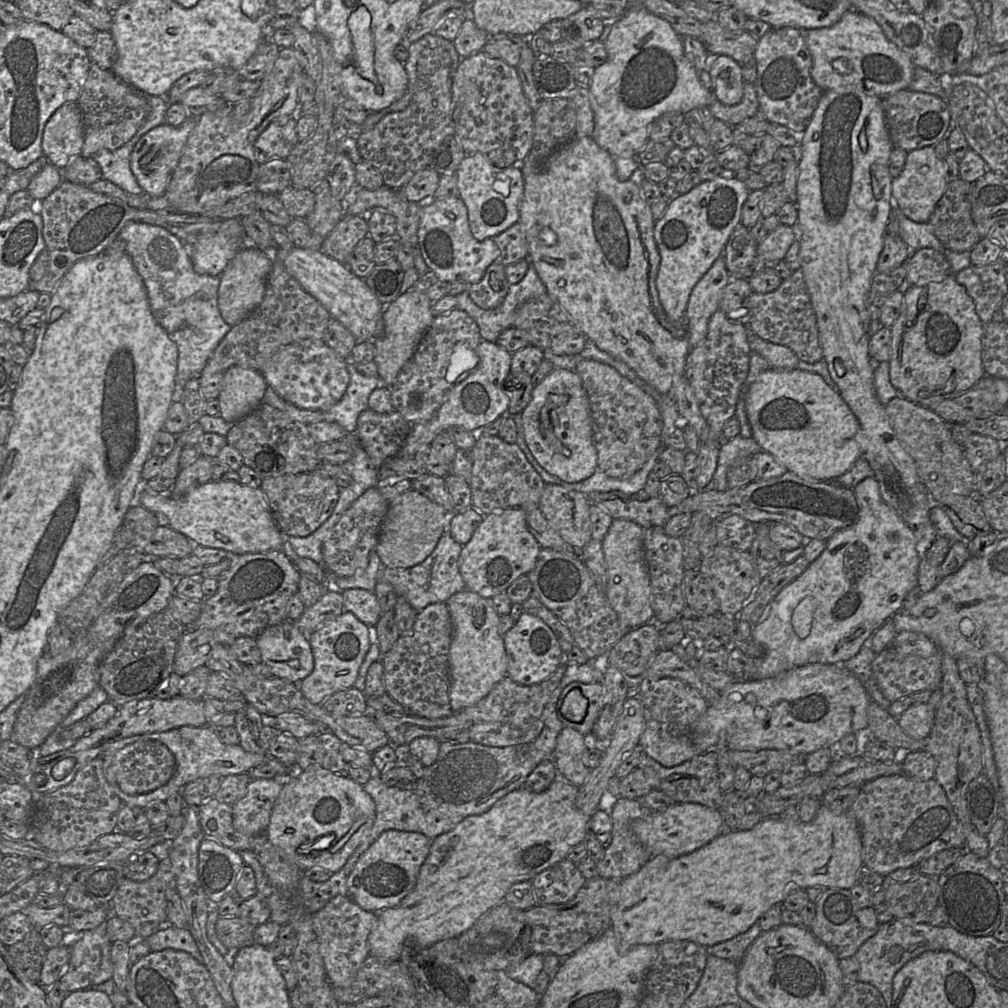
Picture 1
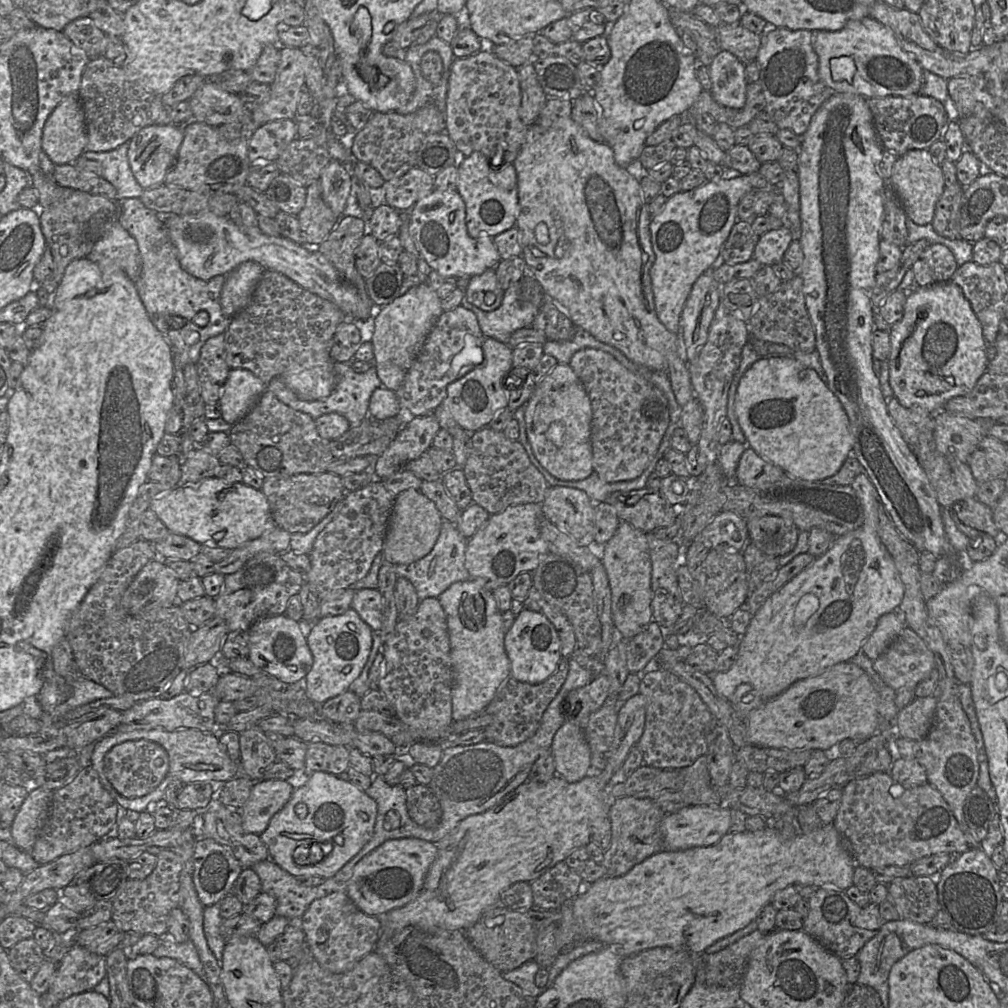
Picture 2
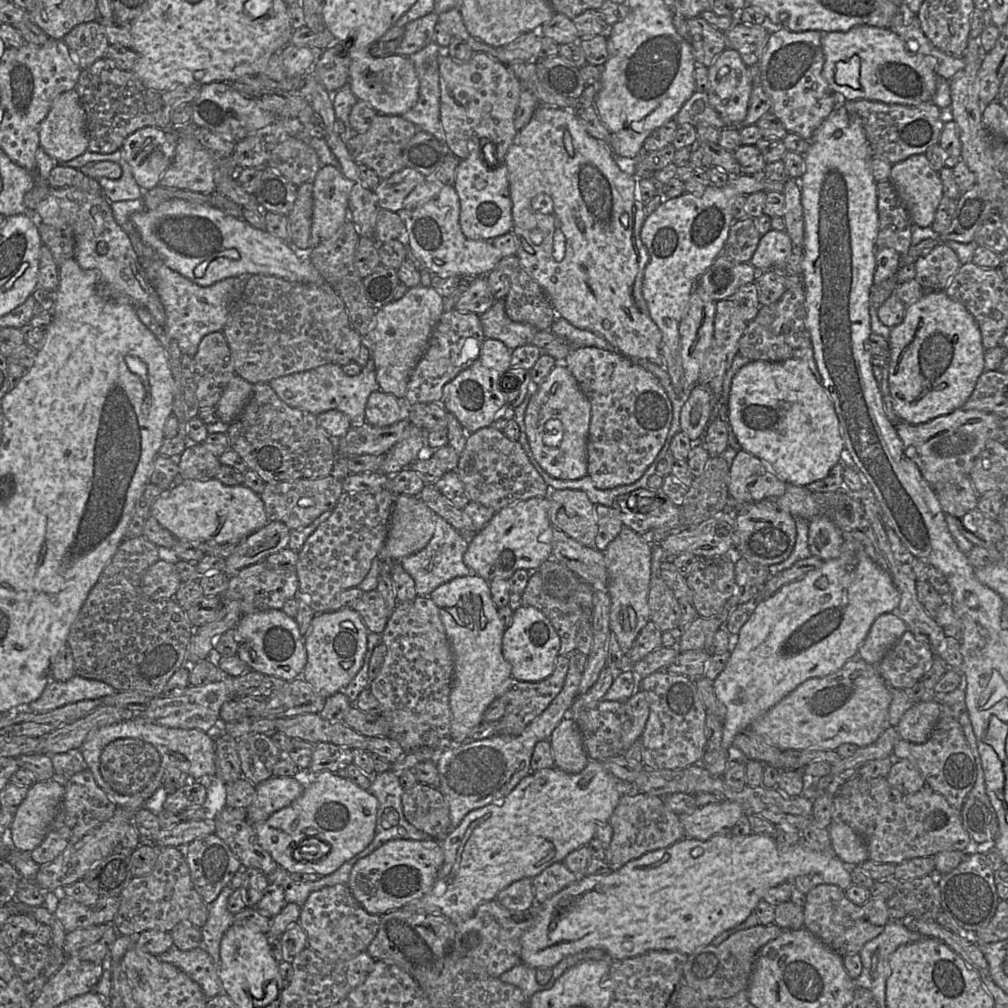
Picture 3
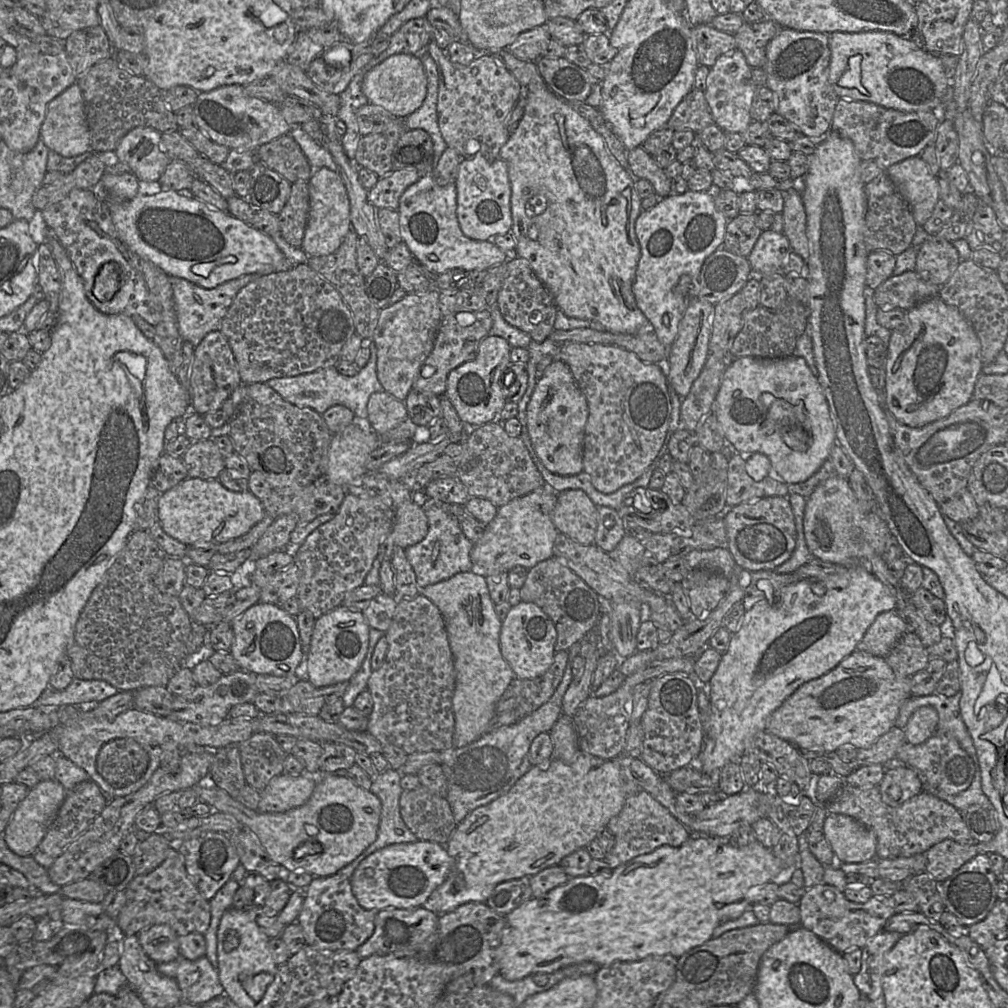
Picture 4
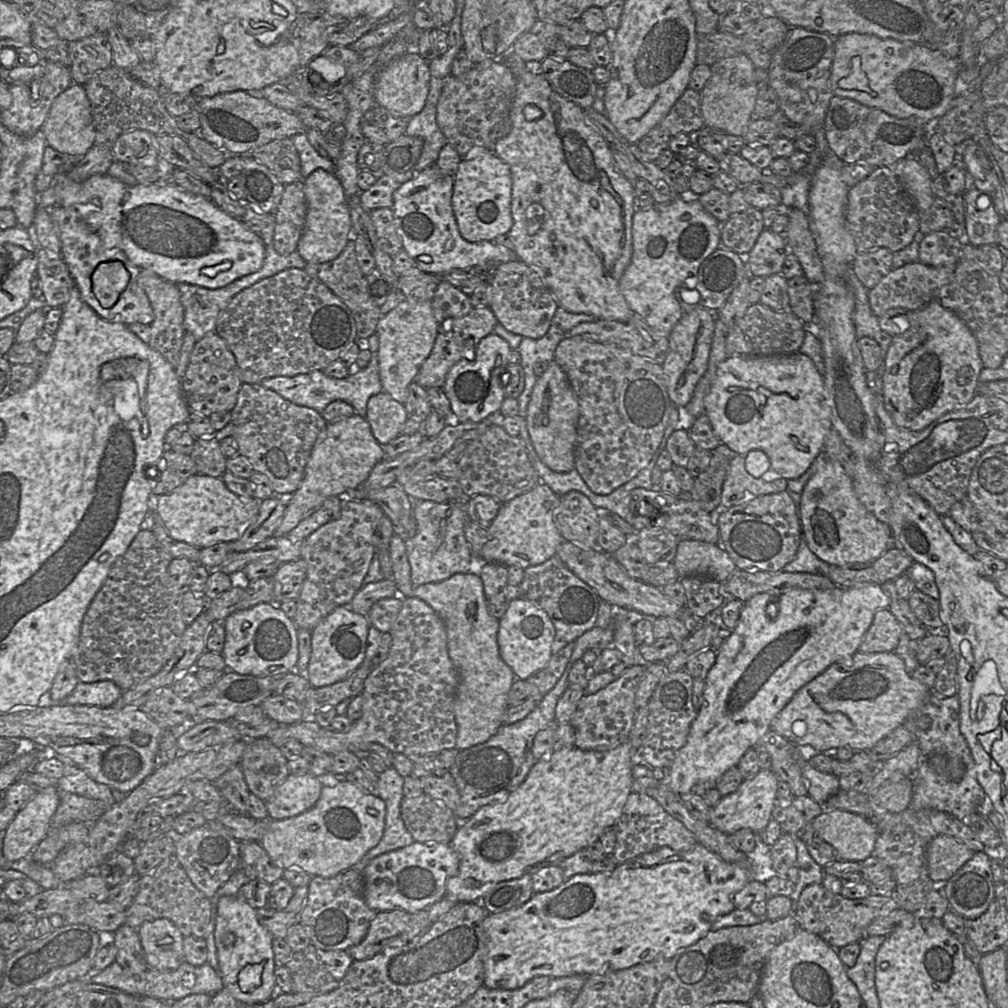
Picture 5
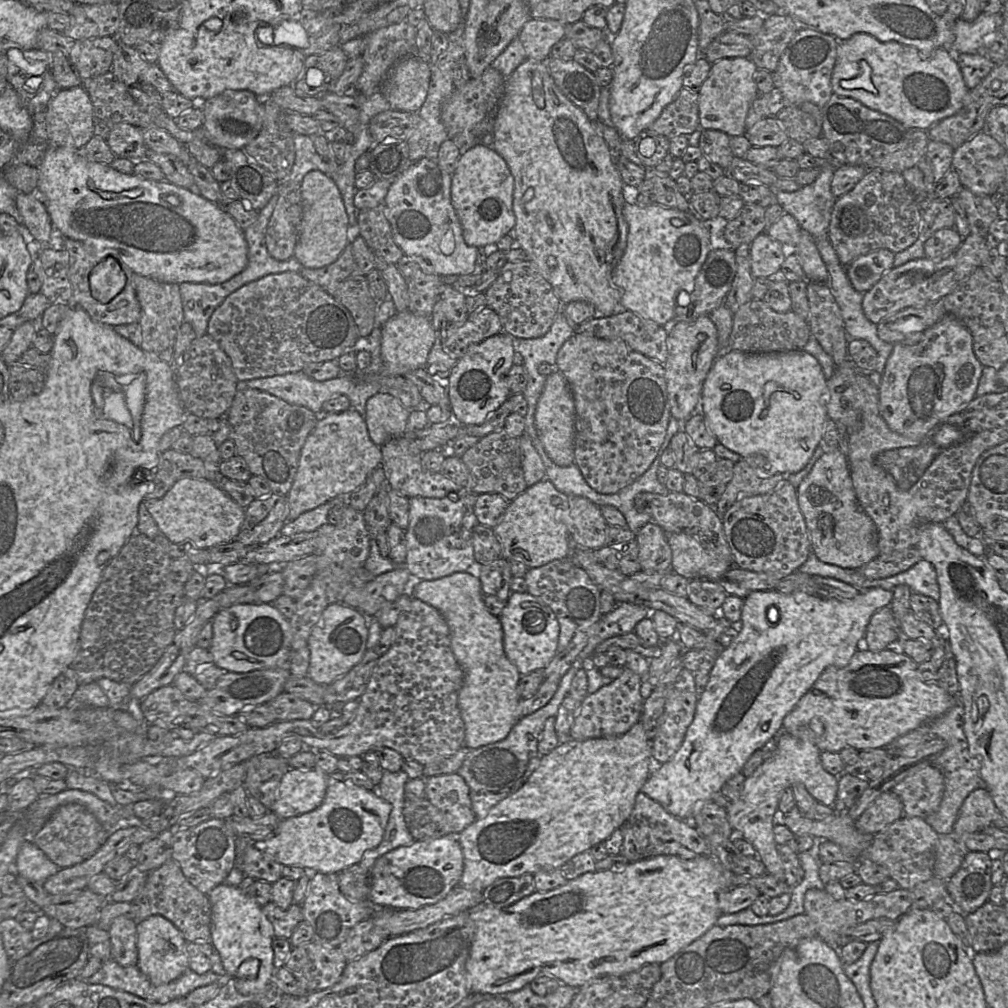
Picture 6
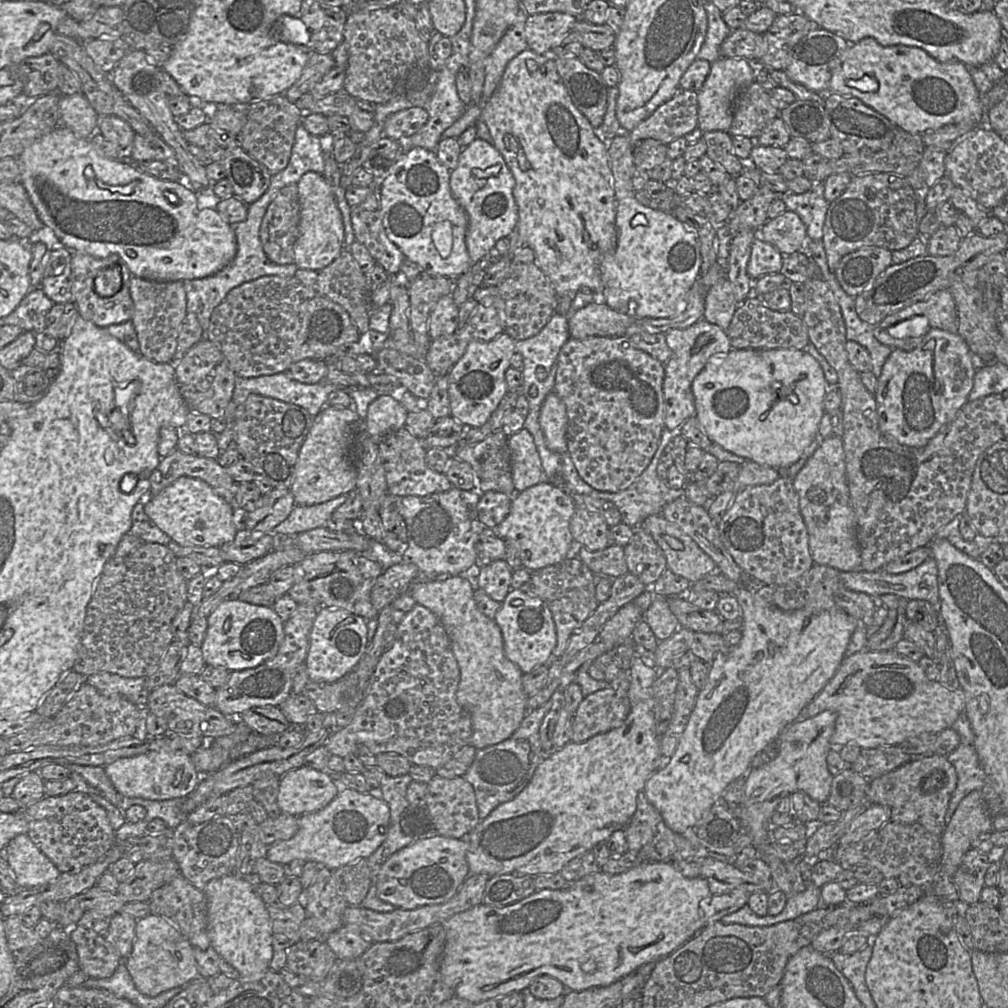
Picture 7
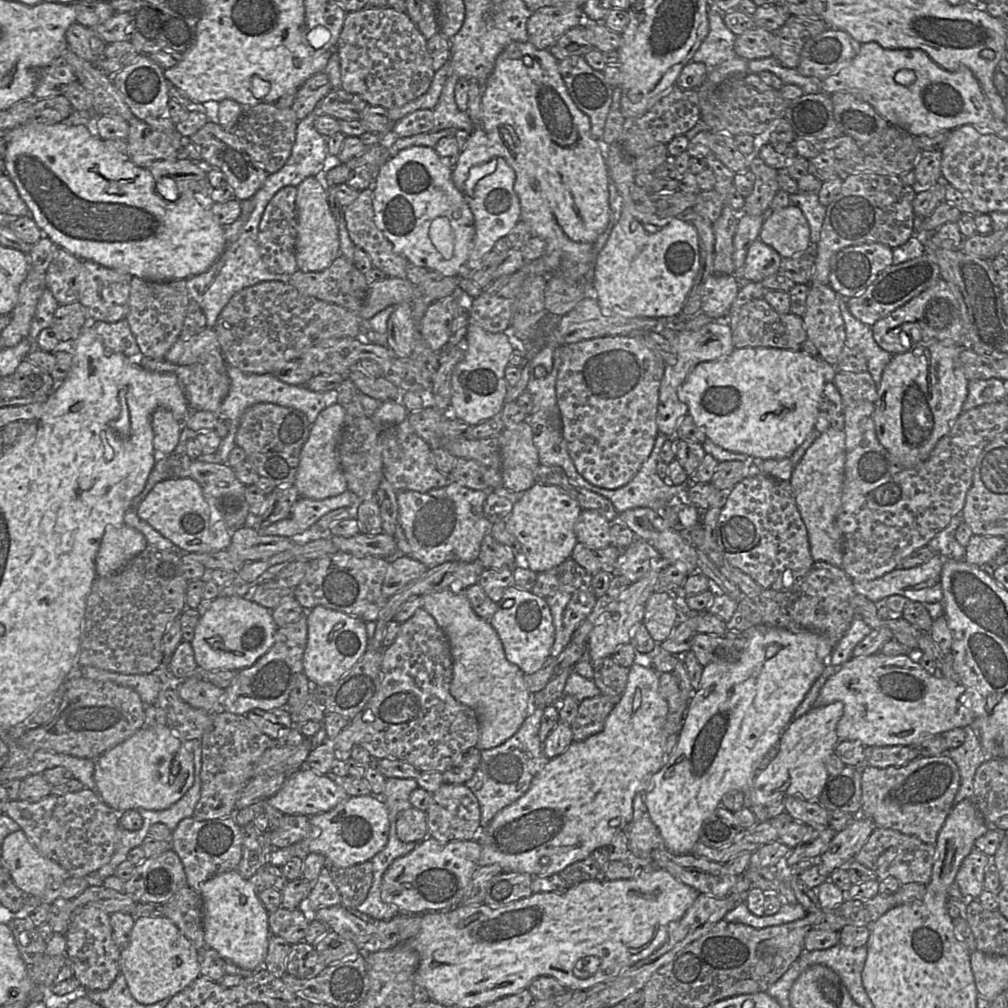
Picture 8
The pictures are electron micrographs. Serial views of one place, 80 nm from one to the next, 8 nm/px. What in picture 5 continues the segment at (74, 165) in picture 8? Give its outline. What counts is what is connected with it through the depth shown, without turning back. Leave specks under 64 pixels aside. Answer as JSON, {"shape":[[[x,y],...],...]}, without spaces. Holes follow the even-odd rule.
{"shape":[[[62,173],[53,176],[53,188],[56,205],[75,207],[80,217],[98,234],[106,249],[120,249],[134,265],[149,269],[169,282],[217,289],[258,271],[263,265],[265,245],[258,233],[248,229],[240,219],[227,214],[211,199],[188,192],[173,183],[129,186],[108,174],[75,182],[67,173]],[[93,198],[99,199],[100,207],[90,203]]]}

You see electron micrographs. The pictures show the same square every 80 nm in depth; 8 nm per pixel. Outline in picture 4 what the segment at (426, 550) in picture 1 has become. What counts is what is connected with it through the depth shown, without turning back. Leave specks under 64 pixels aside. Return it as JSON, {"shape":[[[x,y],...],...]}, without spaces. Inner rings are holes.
{"shape":[[[411,501],[395,510],[390,532],[395,546],[406,549],[423,540],[427,533],[428,519],[421,506]]]}

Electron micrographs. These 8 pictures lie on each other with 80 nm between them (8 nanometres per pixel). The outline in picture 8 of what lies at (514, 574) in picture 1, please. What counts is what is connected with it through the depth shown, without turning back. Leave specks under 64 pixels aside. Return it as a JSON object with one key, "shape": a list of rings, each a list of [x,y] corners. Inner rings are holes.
{"shape":[[[535,483],[526,490],[505,520],[507,531],[521,545],[521,564],[538,574],[568,560],[577,543],[574,525],[581,511],[579,503],[555,485]]]}

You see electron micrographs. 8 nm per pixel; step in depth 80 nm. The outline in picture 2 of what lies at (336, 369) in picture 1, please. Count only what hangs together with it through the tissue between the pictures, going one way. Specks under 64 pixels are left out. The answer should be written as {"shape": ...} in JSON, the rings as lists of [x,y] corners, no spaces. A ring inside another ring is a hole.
{"shape":[[[325,352],[314,353],[304,362],[293,362],[280,378],[296,396],[304,401],[328,397],[335,388],[334,361]]]}

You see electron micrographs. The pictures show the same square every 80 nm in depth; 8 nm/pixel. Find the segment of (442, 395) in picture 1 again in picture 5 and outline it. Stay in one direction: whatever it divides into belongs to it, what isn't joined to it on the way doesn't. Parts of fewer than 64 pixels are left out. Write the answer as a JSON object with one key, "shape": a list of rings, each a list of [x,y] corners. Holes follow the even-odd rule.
{"shape":[[[489,307],[473,308],[467,315],[456,318],[447,318],[439,325],[438,334],[433,349],[420,367],[415,382],[423,388],[443,388],[449,370],[461,359],[473,360],[479,342],[493,333],[498,320]]]}

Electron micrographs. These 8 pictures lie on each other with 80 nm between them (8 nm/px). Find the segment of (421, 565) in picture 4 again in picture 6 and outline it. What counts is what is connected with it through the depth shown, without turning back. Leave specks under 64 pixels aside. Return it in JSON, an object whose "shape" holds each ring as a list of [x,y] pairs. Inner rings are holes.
{"shape":[[[467,489],[451,492],[444,498],[409,498],[409,518],[405,532],[406,558],[403,566],[419,581],[436,580],[453,573],[466,572],[473,564],[472,529],[477,524],[474,514],[476,494]]]}

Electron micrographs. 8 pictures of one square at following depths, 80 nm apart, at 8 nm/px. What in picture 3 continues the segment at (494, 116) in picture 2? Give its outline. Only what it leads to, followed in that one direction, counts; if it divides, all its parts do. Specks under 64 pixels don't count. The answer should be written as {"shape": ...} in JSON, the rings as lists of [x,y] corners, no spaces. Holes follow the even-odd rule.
{"shape":[[[445,50],[438,57],[438,65],[440,119],[445,131],[446,145],[450,152],[461,160],[466,159],[470,155],[469,141],[473,141],[488,167],[498,167],[500,163],[505,163],[507,151],[518,132],[514,126],[514,115],[520,99],[520,81],[507,65],[483,52],[474,53],[468,62],[457,62]]]}

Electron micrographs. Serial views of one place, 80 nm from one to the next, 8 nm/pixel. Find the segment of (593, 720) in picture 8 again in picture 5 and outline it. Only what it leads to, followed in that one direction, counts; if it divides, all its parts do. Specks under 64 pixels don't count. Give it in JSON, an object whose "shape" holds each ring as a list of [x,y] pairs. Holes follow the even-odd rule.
{"shape":[[[646,665],[627,667],[615,681],[580,700],[570,722],[575,733],[575,747],[585,751],[608,751],[629,741],[637,713],[635,694],[645,670]]]}

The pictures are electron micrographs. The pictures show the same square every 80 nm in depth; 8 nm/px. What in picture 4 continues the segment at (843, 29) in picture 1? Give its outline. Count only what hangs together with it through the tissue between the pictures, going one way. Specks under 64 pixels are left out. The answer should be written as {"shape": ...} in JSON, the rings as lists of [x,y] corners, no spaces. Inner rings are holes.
{"shape":[[[836,31],[827,35],[831,51],[829,80],[840,98],[871,102],[904,112],[933,111],[943,103],[949,79],[941,59],[939,55],[928,52],[910,37],[902,37],[885,31],[856,33]]]}

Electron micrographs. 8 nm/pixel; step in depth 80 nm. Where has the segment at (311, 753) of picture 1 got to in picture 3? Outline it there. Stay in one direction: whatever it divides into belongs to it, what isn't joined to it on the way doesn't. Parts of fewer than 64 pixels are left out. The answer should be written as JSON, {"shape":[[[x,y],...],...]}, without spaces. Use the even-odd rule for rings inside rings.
{"shape":[[[332,743],[314,744],[314,751],[309,769],[313,772],[337,772],[353,763],[352,749]]]}

